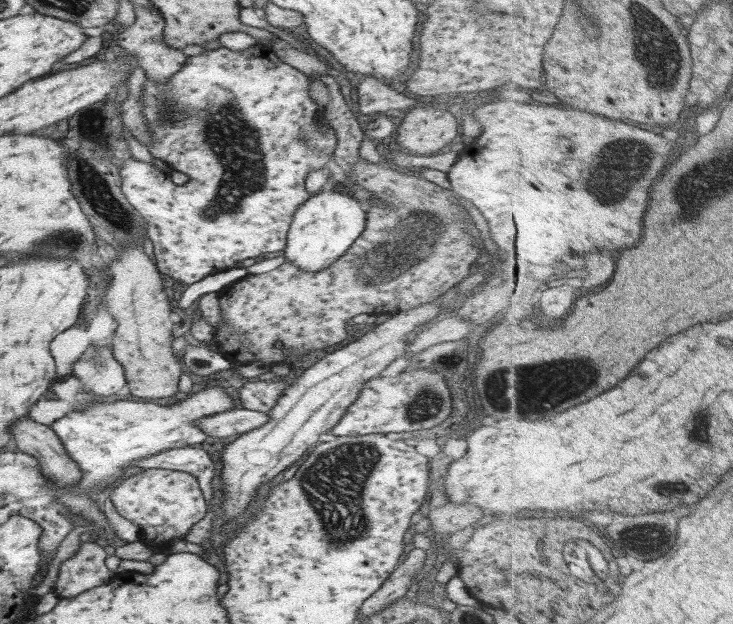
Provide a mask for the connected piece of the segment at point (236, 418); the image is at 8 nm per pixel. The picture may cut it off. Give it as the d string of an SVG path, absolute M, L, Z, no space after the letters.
M237 408L198 418L196 427L207 437L228 440L259 428L267 419L265 412Z

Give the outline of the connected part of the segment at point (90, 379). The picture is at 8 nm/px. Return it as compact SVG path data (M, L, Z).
M91 344L91 348L73 362L73 376L77 376L81 386L85 386L93 396L117 395L126 386L123 368L119 364L111 356L111 348L97 348Z

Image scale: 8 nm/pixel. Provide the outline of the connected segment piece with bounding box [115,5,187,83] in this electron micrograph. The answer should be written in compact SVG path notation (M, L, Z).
M132 5L135 22L129 27L125 27L118 34L116 43L129 52L139 68L144 70L145 76L156 83L164 83L174 72L177 72L185 62L187 56L183 55L179 49L168 47L162 36L164 35L164 20L162 15L154 15L145 7Z

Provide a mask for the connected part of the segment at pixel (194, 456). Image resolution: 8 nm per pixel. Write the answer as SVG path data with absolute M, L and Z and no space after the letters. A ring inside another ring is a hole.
M199 446L168 448L153 456L140 458L132 462L131 466L139 468L167 468L171 470L183 469L197 480L204 501L211 499L210 480L216 473L214 462Z

